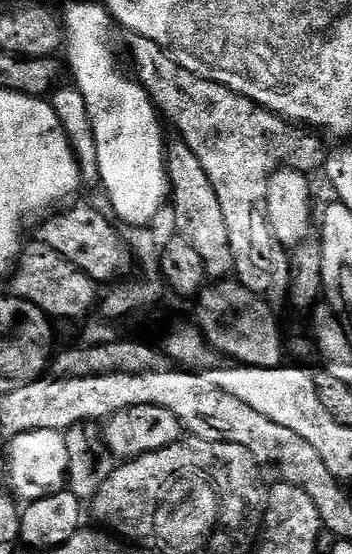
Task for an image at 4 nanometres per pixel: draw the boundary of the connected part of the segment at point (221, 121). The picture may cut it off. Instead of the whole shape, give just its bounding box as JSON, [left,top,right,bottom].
[129,35,328,303]

